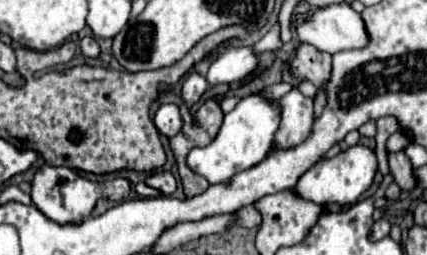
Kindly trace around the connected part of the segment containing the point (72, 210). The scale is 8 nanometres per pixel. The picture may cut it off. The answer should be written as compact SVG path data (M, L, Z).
M44 165L36 171L36 175L32 179L30 197L32 197L32 203L38 207L38 211L42 211L54 223L58 223L58 225L66 225L66 223L80 225L92 213L98 199L104 197L120 203L130 193L130 187L132 187L130 182L122 177L117 177L105 183L96 183L96 181L86 179L86 177L82 177L80 173L76 173L68 167Z

